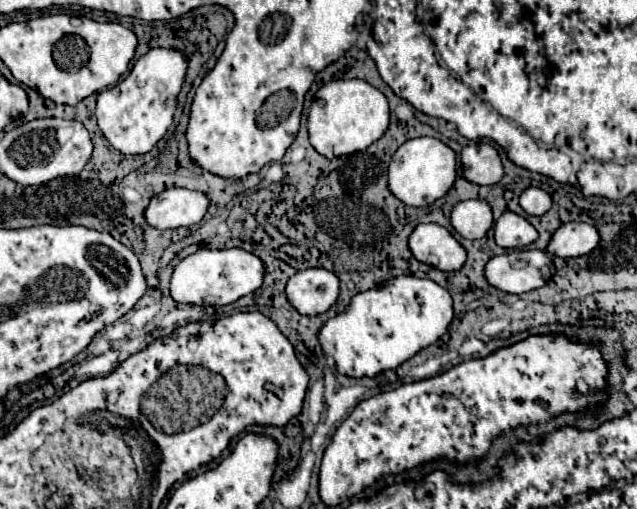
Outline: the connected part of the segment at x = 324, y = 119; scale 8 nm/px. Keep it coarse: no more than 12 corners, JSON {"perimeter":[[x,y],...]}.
{"perimeter":[[332,80],[308,110],[318,154],[366,150],[390,124],[386,96]]}

